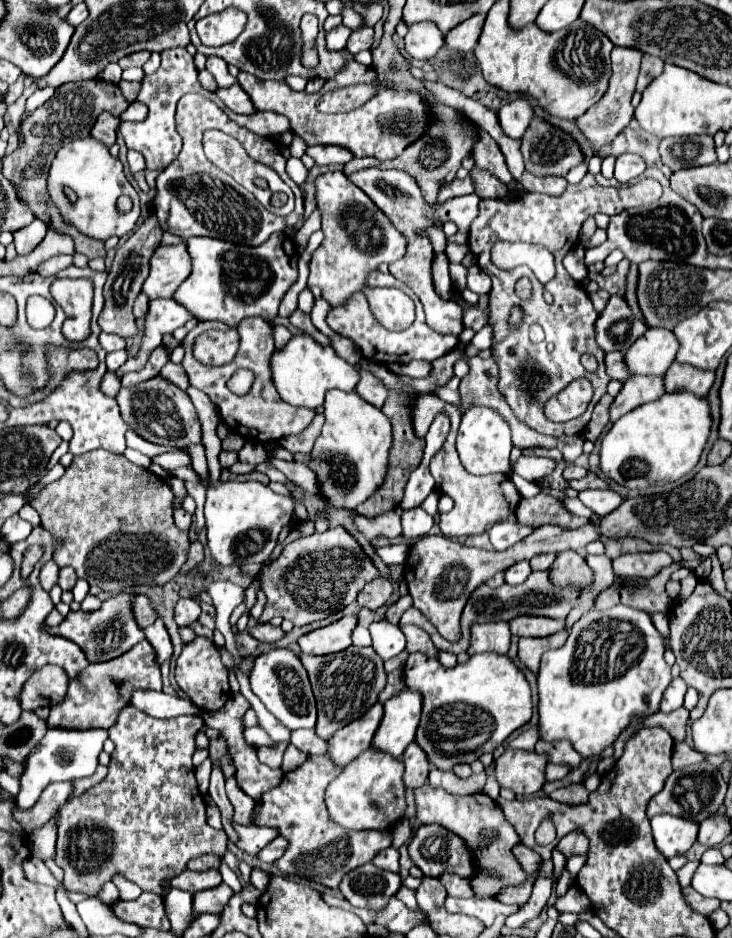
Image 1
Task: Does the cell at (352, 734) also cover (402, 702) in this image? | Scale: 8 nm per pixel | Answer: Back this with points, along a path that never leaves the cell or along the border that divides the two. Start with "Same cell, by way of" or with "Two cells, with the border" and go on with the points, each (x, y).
Two cells, with the border (371, 746), (373, 737), (375, 736), (375, 733), (377, 732), (377, 729), (379, 728), (381, 721), (383, 720), (384, 704)

